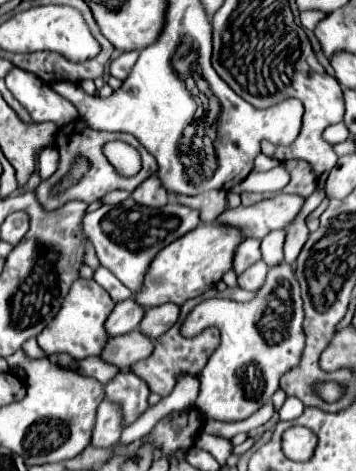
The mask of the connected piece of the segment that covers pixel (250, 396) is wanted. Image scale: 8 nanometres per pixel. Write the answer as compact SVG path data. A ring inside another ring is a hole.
M286 261L270 267L266 275L266 283L256 291L252 301L238 303L230 299L204 299L202 303L198 303L188 313L184 323L208 323L206 327L218 327L222 333L220 345L210 355L208 363L199 374L200 389L198 399L196 399L198 411L206 419L242 421L250 417L254 411L258 411L266 401L270 401L270 397L278 389L280 377L300 363L300 357L304 351L302 319L304 319L304 309L302 309L302 299L300 299L300 287L294 277L294 269Z

